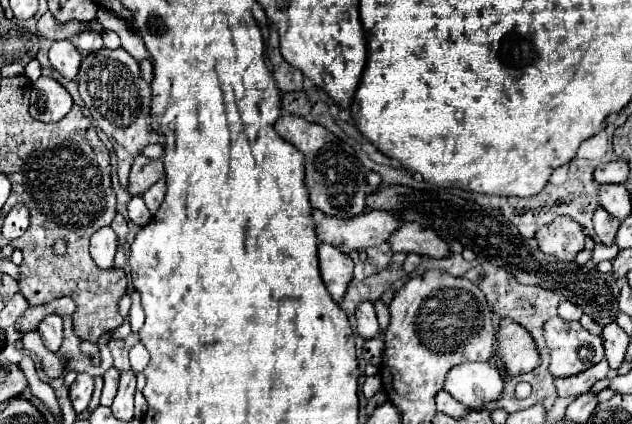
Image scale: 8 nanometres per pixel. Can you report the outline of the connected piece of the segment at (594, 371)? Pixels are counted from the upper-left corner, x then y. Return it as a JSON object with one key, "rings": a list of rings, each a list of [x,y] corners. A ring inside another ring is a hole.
{"rings":[[[603,359],[597,365],[589,367],[589,371],[581,371],[581,375],[555,379],[557,395],[559,397],[579,397],[579,395],[587,393],[593,383],[597,383],[599,379],[605,379],[607,371],[609,371],[609,363]]]}

